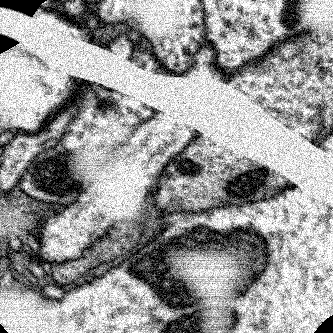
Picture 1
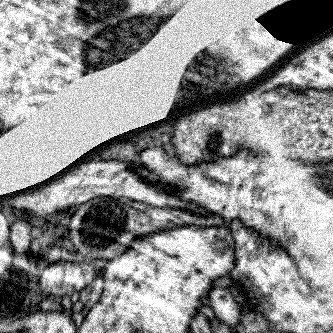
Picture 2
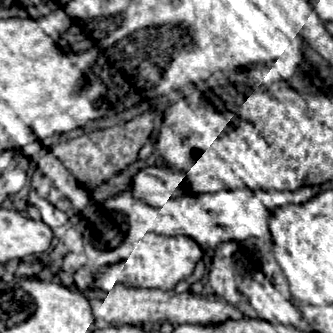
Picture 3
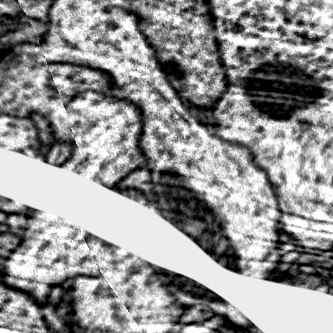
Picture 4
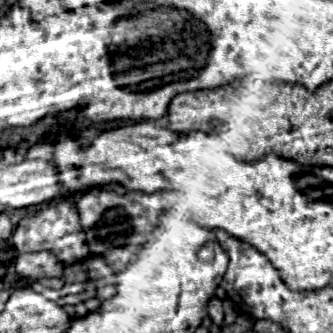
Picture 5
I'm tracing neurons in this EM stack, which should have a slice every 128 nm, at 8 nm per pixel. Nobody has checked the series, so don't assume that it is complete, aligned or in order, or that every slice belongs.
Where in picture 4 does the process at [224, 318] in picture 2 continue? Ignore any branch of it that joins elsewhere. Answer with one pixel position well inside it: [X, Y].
[59, 153]

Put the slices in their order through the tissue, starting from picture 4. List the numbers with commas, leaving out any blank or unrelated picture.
4, 5, 2, 1, 3

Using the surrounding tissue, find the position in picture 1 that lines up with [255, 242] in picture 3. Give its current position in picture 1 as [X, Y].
[204, 37]

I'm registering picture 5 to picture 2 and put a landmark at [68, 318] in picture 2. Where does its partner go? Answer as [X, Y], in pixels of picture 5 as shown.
[61, 305]

